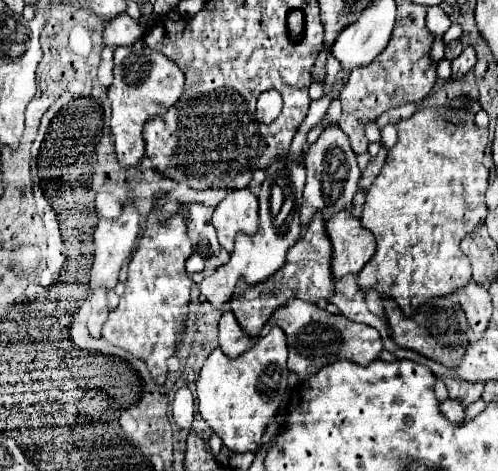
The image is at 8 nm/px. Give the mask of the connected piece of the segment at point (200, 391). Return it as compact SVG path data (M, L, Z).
M273 327L263 339L259 339L249 351L239 355L237 359L229 359L219 347L205 359L205 365L197 379L197 409L207 425L221 437L223 445L235 453L259 451L261 435L269 419L277 413L277 407L287 393L287 337L281 327Z

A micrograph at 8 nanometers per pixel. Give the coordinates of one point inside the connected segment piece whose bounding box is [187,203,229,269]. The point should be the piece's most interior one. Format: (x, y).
(201, 232)

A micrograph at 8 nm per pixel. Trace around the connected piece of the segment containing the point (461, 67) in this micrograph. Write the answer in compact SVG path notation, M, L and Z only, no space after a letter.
M469 45L469 47L465 47L463 51L461 51L461 55L457 57L457 59L453 59L453 77L461 77L461 75L465 75L467 71L471 71L473 69L473 65L475 65L475 49Z

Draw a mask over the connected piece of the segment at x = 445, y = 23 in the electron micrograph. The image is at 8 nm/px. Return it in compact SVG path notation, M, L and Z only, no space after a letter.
M429 7L427 11L427 27L433 31L435 37L443 37L445 31L451 27L451 19L445 15L441 7Z

